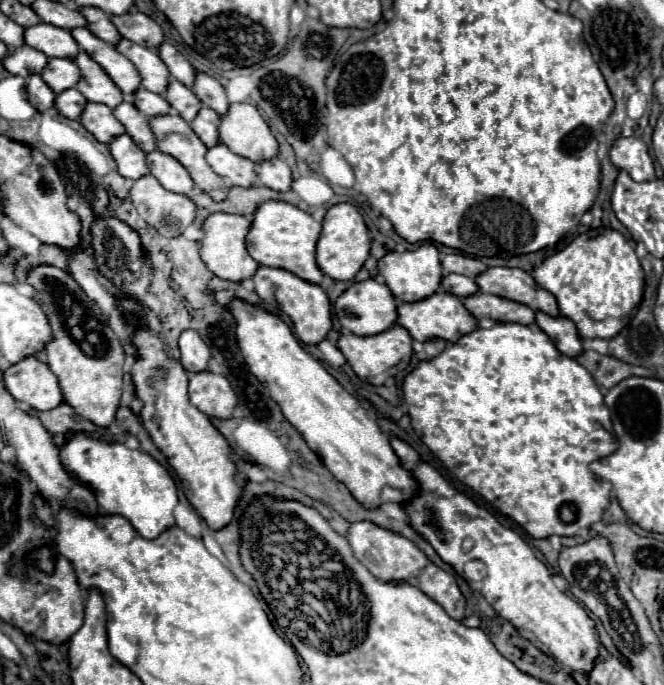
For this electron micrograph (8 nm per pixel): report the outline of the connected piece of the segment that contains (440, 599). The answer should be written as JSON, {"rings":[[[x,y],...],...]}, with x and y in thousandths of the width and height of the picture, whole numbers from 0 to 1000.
{"rings":[[[541,759],[532,762],[523,774],[523,788],[532,800],[535,815],[550,823],[562,841],[568,841],[571,847],[595,847],[595,850],[616,850],[622,855],[628,855],[634,864],[640,864],[649,876],[655,876],[658,882],[667,885],[667,891],[685,902],[685,905],[697,905],[700,902],[700,873],[688,858],[688,850],[679,838],[667,835],[664,829],[658,829],[652,820],[643,818],[643,812],[610,782],[595,780],[583,771],[568,768],[559,759]]]}

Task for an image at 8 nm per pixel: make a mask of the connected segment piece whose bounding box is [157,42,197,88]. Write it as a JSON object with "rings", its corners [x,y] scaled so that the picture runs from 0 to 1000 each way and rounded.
{"rings":[[[245,64],[239,73],[236,73],[236,79],[242,82],[242,88],[252,93],[252,99],[255,99],[255,105],[258,105],[258,111],[264,114],[264,117],[270,117],[273,123],[279,123],[279,126],[291,126],[291,117],[294,117],[294,99],[282,91],[282,85],[273,79],[273,76],[267,76],[264,73],[264,67],[258,67],[258,64]]]}

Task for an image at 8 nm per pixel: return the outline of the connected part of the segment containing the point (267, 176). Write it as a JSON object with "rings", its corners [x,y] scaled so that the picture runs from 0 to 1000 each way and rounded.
{"rings":[[[420,231],[393,236],[387,257],[402,274],[417,277],[417,280],[432,280],[432,277],[438,277],[438,269],[441,269],[438,245]]]}

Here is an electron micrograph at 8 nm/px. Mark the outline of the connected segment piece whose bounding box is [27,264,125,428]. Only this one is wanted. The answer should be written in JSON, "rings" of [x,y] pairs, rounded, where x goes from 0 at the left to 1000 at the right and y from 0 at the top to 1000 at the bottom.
{"rings":[[[50,388],[41,400],[41,415],[53,420],[50,438],[65,450],[74,464],[80,493],[68,502],[71,534],[89,552],[95,584],[113,596],[113,601],[140,619],[161,625],[173,613],[173,601],[182,584],[185,561],[185,502],[161,473],[152,450],[113,415],[113,406],[83,388]]]}

